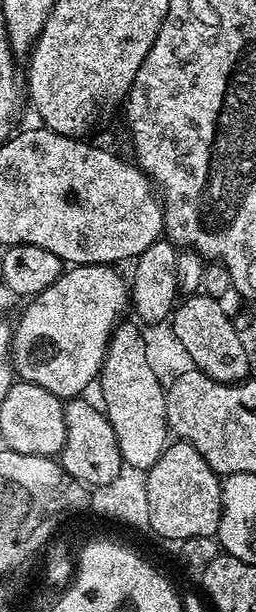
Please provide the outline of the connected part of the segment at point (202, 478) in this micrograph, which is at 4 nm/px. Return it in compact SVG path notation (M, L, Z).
M169 441L162 452L162 456L146 473L145 494L148 505L146 522L147 525L152 525L152 530L157 539L162 537L213 537L217 533L221 514L222 478L210 468L210 464L206 464L206 460L200 455L198 448L194 448L188 442Z

